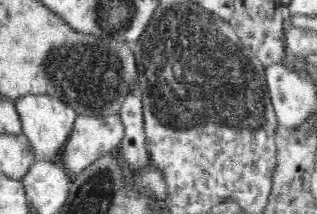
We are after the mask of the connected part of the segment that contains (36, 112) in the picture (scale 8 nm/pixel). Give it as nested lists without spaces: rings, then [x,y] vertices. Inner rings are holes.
[[[27,95],[20,97],[16,102],[21,117],[23,135],[29,138],[36,159],[48,161],[61,168],[67,177],[74,177],[75,173],[69,168],[65,147],[69,143],[69,137],[73,136],[78,117],[76,109],[58,97],[49,95]]]

